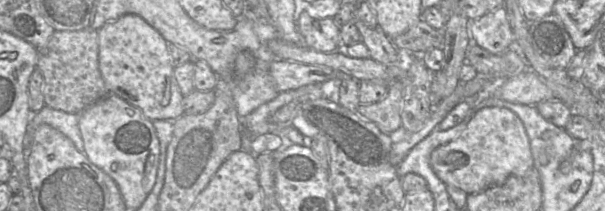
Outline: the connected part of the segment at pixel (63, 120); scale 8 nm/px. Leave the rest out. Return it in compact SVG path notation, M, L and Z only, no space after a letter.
M45 105L40 111L32 113L30 116L30 122L24 137L26 161L28 152L33 144L34 131L41 124L47 124L57 129L73 141L79 152L85 153L84 141L78 124L78 114L67 113Z

